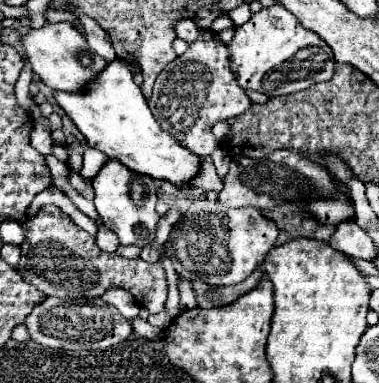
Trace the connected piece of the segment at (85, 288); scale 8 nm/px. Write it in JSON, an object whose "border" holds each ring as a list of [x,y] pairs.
{"border":[[[52,204],[42,206],[34,218],[22,222],[22,228],[26,232],[26,240],[20,244],[22,258],[18,270],[22,278],[36,286],[42,294],[64,300],[92,300],[104,294],[108,286],[118,286],[128,290],[150,314],[164,310],[168,284],[160,260],[150,264],[142,258],[122,258],[116,252],[102,252],[88,232],[78,228],[72,218],[68,218],[58,206]]]}

